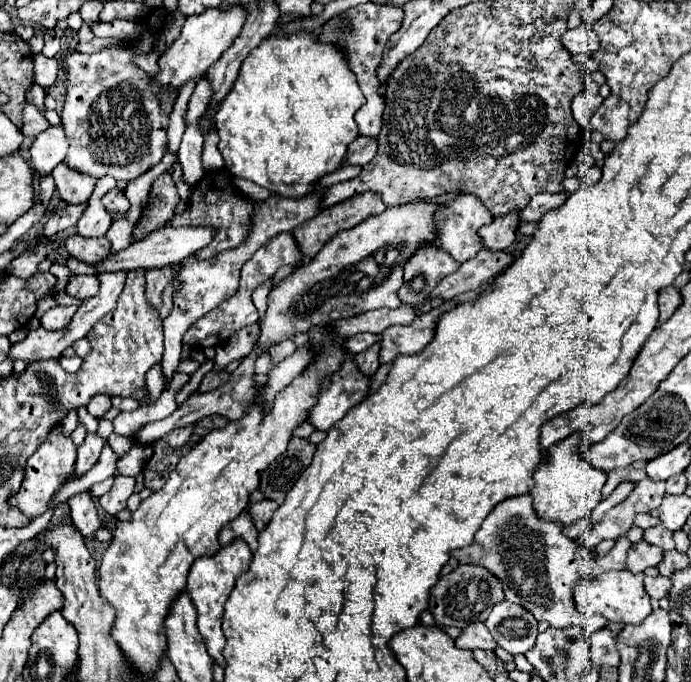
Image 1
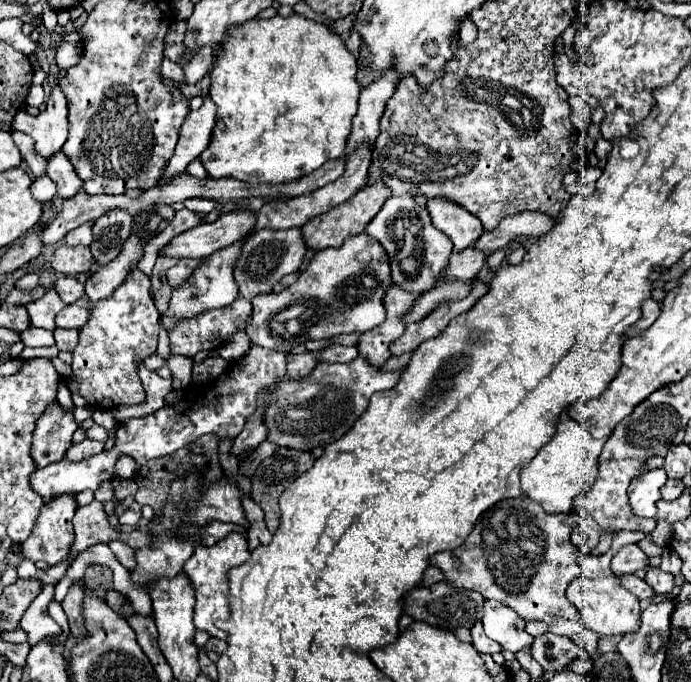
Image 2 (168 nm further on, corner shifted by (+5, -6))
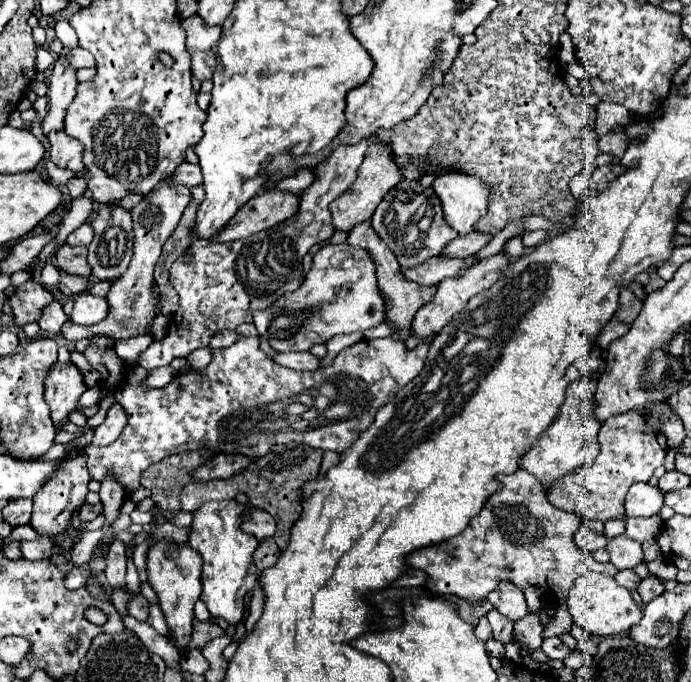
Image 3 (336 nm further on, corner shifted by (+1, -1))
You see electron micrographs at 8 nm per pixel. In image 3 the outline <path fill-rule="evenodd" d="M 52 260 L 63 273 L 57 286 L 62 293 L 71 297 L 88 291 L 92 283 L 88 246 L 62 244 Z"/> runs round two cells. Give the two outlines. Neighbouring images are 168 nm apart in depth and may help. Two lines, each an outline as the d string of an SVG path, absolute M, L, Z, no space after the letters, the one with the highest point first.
M62 244L52 258L62 273L92 278L88 261L88 246Z
M66 273L62 274L60 278L61 280L57 287L62 293L70 297L88 291L92 283L91 278L69 275Z

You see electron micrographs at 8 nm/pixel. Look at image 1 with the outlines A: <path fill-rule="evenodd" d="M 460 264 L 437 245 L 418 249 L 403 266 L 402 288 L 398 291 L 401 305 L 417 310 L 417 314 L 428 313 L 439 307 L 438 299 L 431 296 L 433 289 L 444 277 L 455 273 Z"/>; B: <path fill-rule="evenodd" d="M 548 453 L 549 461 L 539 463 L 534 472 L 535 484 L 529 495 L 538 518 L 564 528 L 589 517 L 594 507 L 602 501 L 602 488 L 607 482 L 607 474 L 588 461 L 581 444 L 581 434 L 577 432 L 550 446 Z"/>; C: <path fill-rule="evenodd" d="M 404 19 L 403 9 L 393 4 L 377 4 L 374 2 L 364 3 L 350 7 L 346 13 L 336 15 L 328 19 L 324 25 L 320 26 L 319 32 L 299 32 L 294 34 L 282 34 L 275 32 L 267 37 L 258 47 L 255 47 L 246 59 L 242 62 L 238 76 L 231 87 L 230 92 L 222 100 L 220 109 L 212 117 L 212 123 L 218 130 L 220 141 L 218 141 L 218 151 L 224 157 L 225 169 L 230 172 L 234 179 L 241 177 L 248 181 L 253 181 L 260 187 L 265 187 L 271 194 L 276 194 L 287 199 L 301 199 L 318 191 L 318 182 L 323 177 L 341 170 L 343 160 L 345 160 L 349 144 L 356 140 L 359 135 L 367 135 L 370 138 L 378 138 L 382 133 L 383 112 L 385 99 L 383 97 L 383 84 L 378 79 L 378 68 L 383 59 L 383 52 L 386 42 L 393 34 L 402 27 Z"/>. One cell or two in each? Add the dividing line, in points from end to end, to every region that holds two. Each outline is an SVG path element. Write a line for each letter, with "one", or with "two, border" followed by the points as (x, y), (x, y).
A: one
B: one
C: two, border (317, 34), (318, 40), (339, 49), (363, 94), (364, 101), (354, 113), (359, 133)

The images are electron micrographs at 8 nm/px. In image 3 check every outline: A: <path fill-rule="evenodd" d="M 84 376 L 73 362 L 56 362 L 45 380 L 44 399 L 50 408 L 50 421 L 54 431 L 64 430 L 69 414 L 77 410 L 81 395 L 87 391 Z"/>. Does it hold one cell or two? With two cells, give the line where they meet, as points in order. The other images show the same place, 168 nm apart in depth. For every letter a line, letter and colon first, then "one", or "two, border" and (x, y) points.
A: one

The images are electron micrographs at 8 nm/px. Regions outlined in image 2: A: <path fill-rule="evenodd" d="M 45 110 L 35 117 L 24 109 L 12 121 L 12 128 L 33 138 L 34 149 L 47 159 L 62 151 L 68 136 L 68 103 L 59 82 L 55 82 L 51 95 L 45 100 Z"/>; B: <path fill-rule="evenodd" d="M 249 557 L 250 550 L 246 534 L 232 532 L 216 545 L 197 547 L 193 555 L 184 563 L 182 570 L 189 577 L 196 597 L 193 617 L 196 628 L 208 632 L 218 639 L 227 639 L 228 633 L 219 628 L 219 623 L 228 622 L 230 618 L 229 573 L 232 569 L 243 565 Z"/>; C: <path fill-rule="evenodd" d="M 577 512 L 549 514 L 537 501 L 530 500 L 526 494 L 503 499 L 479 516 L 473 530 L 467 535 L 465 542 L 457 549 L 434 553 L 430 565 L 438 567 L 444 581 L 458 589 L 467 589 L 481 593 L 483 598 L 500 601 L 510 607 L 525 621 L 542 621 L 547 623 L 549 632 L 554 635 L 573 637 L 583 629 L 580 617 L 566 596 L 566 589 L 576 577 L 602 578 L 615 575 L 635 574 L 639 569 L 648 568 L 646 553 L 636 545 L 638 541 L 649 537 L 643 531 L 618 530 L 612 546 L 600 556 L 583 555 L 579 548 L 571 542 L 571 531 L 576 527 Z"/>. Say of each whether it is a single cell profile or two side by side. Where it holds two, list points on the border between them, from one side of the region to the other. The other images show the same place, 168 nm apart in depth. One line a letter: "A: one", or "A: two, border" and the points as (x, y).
A: one
B: one
C: two, border (635, 544), (625, 544), (610, 559), (609, 565), (612, 573)

